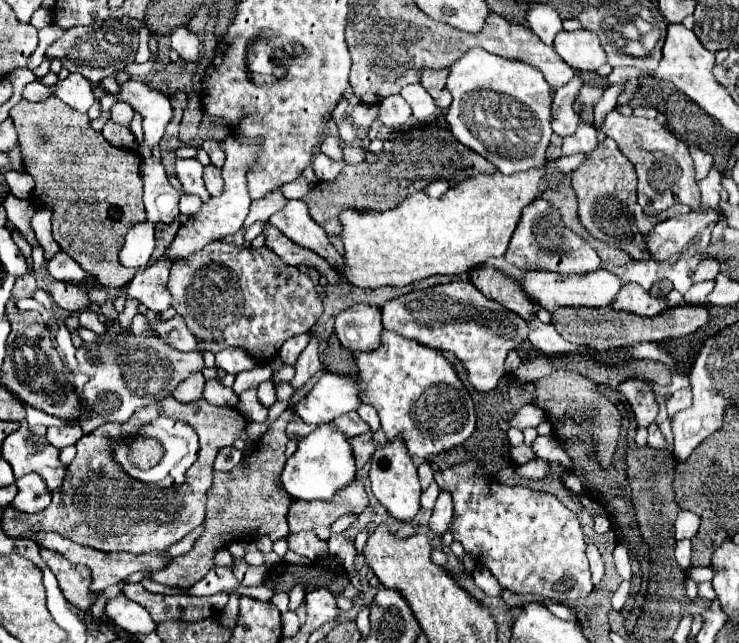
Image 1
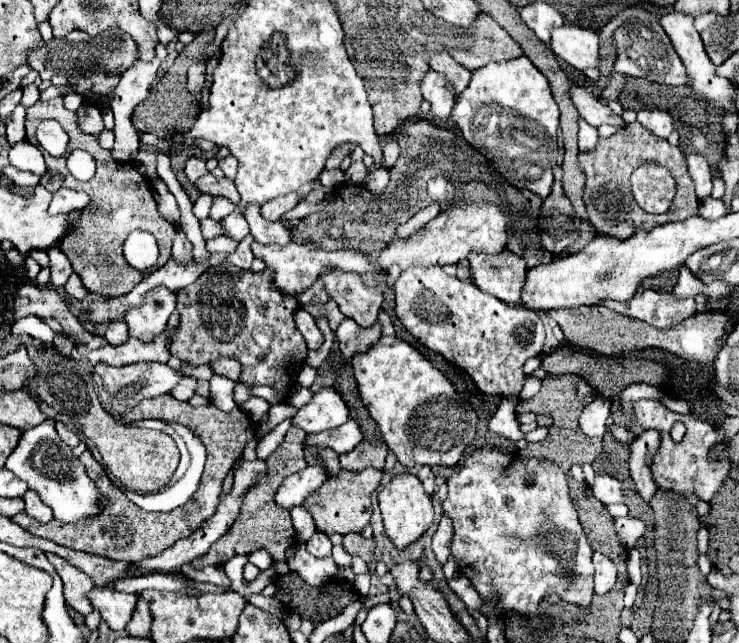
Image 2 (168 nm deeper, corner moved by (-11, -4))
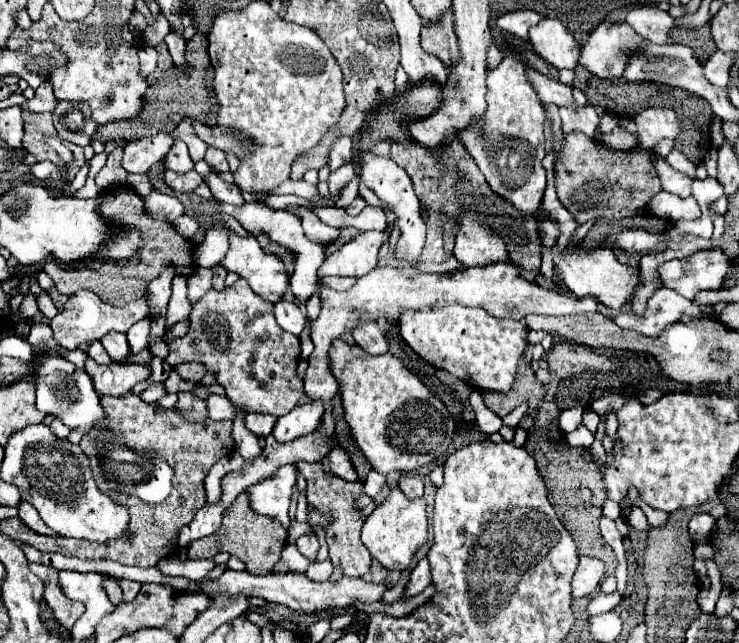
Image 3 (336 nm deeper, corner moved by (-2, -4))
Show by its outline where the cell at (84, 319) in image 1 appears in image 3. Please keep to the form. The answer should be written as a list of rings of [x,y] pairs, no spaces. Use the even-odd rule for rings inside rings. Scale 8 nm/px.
[[[113,331],[111,335],[105,335],[101,343],[103,343],[103,347],[109,353],[109,357],[111,357],[113,363],[129,363],[131,349],[129,349],[129,343],[127,343],[127,339],[125,339],[123,333]]]

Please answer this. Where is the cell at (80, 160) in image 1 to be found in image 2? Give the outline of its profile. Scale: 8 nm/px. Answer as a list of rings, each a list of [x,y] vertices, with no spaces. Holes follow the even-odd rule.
[[[52,99],[52,101],[38,101],[28,109],[26,115],[26,139],[32,145],[40,145],[36,141],[36,127],[44,119],[56,119],[70,135],[70,145],[68,149],[84,149],[96,159],[96,175],[88,183],[78,183],[74,177],[64,177],[64,187],[78,189],[90,195],[90,201],[84,209],[80,209],[78,221],[72,225],[68,235],[60,241],[60,249],[68,255],[74,273],[80,275],[84,287],[90,293],[98,293],[104,297],[120,297],[132,291],[146,273],[132,269],[124,255],[122,255],[122,245],[132,229],[146,229],[150,233],[156,233],[156,241],[160,245],[160,261],[158,265],[162,267],[170,259],[170,247],[174,239],[176,227],[168,223],[160,213],[156,199],[150,191],[148,179],[132,165],[132,163],[118,163],[112,159],[112,153],[108,149],[102,149],[98,143],[98,137],[86,135],[76,119],[76,111],[68,111],[64,107],[62,99]]]

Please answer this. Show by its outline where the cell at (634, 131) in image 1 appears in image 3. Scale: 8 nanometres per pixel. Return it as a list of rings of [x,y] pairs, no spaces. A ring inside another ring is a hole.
[[[525,69],[525,75],[543,103],[553,103],[557,107],[573,107],[573,97],[571,97],[573,89],[569,85],[561,85],[549,79],[547,75],[541,75],[535,69]]]

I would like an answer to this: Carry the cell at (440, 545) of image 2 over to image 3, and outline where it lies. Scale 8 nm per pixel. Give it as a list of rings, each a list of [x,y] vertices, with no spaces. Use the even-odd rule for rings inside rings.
[[[423,557],[417,567],[411,571],[411,579],[407,583],[407,595],[419,595],[427,585],[431,585],[431,577],[429,577],[429,563],[427,557]]]

